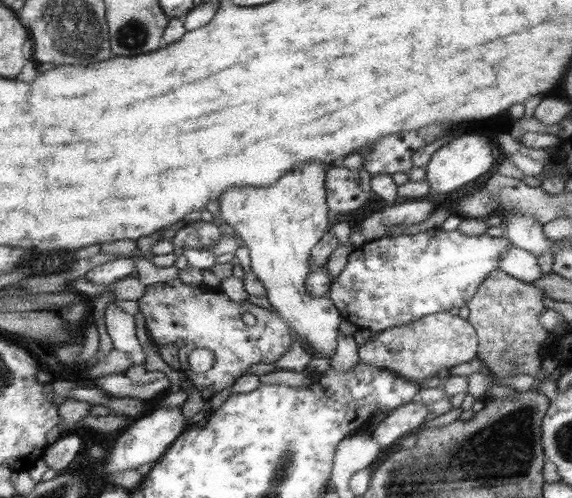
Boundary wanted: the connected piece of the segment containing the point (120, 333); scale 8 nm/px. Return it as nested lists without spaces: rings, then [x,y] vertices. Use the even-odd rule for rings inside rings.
[[[113,302],[106,304],[105,308],[105,329],[110,336],[113,350],[127,354],[132,361],[130,367],[144,366],[143,350],[134,333],[134,319],[124,313],[120,307]]]

